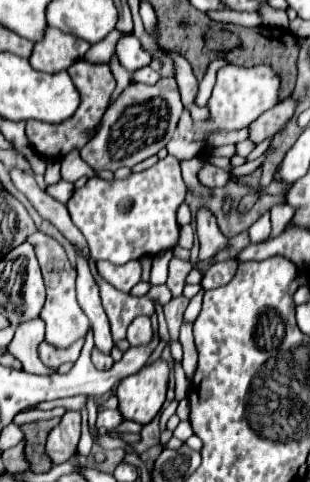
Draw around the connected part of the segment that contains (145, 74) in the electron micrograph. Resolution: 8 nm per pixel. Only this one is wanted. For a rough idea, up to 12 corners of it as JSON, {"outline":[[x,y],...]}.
{"outline":[[143,67],[133,73],[133,81],[155,83],[161,75],[151,67]]}

